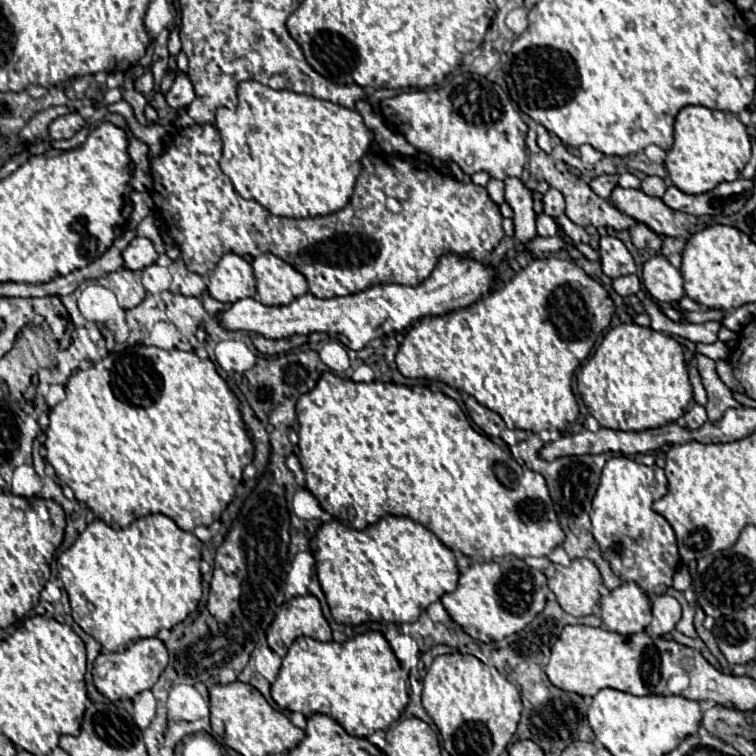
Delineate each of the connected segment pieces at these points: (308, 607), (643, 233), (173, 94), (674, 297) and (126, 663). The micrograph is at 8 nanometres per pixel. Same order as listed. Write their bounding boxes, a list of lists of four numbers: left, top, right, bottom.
[[267,595,331,657],[629,223,663,253],[165,75,195,109],[643,255,685,303],[93,637,169,701]]

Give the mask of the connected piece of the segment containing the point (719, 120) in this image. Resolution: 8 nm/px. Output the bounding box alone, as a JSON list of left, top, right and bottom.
[665,107,751,193]

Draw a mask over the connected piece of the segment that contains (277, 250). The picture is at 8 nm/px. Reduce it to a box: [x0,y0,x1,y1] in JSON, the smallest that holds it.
[149,125,505,299]

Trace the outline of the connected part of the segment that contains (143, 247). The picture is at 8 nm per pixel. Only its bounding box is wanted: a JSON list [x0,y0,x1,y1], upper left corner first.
[123,237,157,271]

